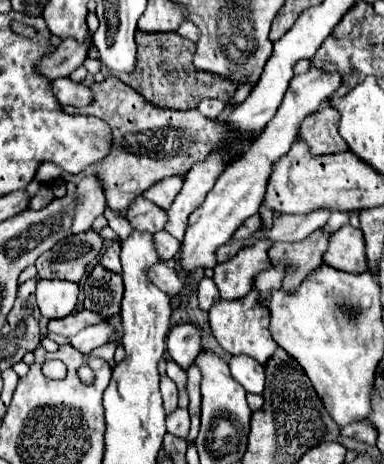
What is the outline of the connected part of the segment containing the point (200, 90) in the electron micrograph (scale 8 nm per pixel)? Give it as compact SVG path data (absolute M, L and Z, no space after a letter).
M137 32L135 40L137 40L137 72L130 75L117 74L115 77L129 84L147 102L169 110L191 110L197 108L197 104L207 98L219 98L227 102L235 92L235 84L231 84L229 80L221 80L221 76L209 76L207 72L197 72L195 68L189 68L195 52L195 42L181 38L177 32L165 32L165 34Z

